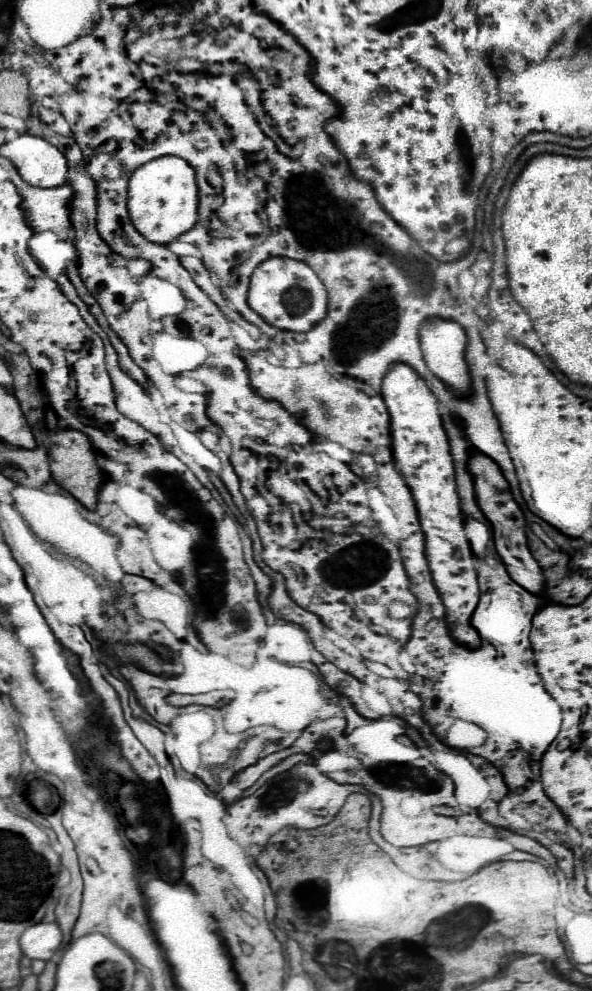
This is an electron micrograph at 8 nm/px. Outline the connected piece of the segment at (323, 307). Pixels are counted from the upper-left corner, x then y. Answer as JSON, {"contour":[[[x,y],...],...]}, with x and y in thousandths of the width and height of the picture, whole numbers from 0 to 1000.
{"contour":[[[454,260],[431,270],[421,286],[417,307],[451,327],[492,335],[522,335],[552,319],[552,295],[546,285],[519,266],[488,260]]]}

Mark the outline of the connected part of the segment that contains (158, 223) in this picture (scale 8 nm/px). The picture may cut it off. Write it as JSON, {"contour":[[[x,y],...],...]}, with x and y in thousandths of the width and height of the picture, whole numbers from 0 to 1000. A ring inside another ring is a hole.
{"contour":[[[272,157],[231,170],[218,182],[215,210],[228,232],[262,246],[285,246],[333,224],[333,186],[326,170],[299,157]]]}

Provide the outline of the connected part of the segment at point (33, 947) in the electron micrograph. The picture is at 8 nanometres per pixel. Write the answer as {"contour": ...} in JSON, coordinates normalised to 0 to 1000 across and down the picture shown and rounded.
{"contour":[[[93,930],[56,932],[32,947],[39,965],[52,969],[76,969],[76,971],[93,965],[93,961],[103,957],[103,951],[106,951],[106,942]]]}

